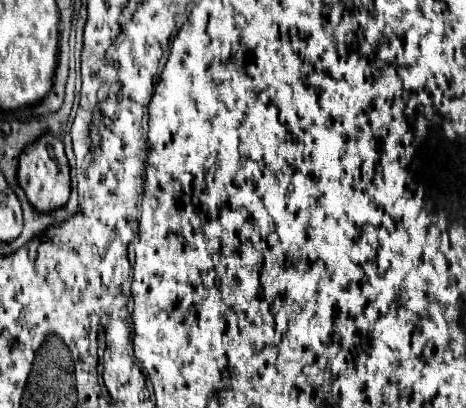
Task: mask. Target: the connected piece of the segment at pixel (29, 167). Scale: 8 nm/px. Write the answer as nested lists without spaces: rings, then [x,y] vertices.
[[[42,134],[38,140],[28,144],[20,156],[18,180],[30,204],[38,212],[52,212],[54,208],[62,208],[70,196],[70,168],[62,142],[52,134]]]

